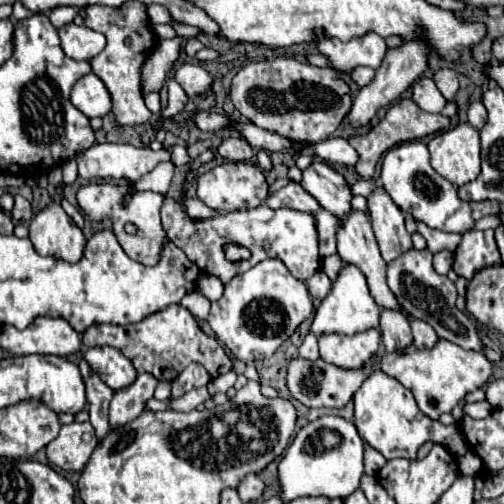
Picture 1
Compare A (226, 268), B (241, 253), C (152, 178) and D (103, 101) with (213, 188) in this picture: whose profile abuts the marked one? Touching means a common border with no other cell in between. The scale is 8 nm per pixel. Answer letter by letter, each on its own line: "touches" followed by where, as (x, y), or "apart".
A: touches (243, 210)
B: apart
C: apart
D: apart

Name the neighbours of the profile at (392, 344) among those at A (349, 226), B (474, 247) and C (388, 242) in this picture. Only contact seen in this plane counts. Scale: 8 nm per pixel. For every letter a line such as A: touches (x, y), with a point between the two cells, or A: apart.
A: touches (393, 310)
B: apart
C: apart

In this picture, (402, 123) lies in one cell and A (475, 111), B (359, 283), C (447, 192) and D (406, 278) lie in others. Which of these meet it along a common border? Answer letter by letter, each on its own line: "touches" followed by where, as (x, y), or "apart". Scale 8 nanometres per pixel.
A: apart
B: apart
C: touches (393, 147)
D: apart

